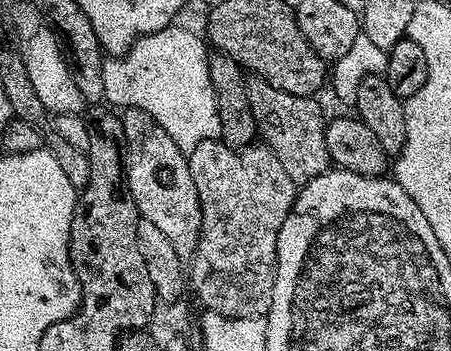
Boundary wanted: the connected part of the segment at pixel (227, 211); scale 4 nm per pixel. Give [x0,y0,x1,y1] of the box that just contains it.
[189,140,296,318]

